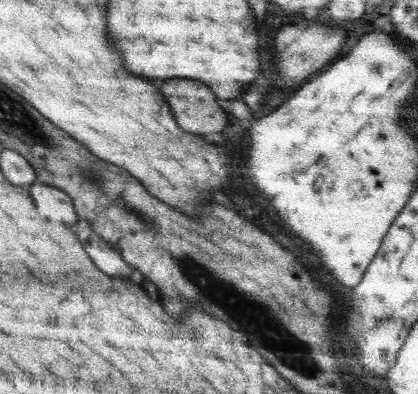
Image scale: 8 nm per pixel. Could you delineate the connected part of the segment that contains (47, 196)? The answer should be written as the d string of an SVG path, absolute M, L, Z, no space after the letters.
M36 182L28 187L30 188L30 196L36 204L36 210L40 212L42 218L62 220L66 224L72 224L78 220L74 208L72 208L72 199L63 190Z

